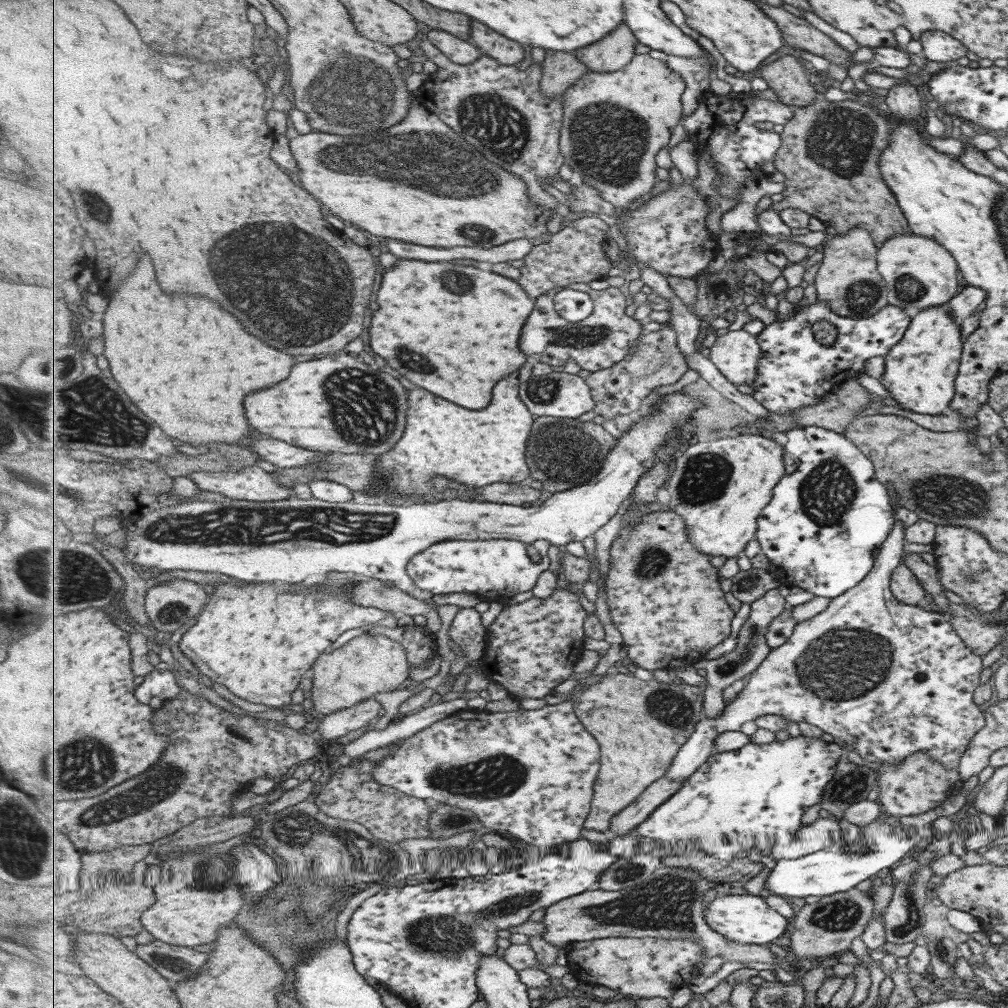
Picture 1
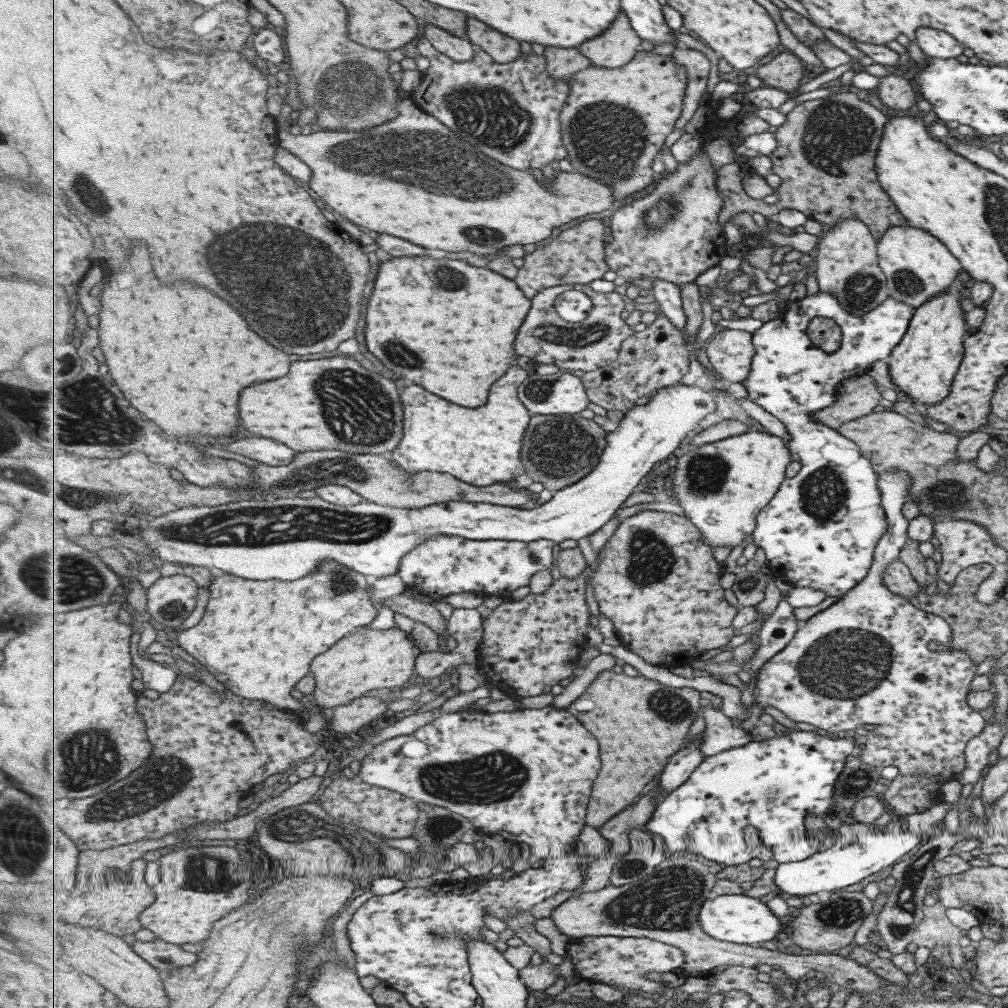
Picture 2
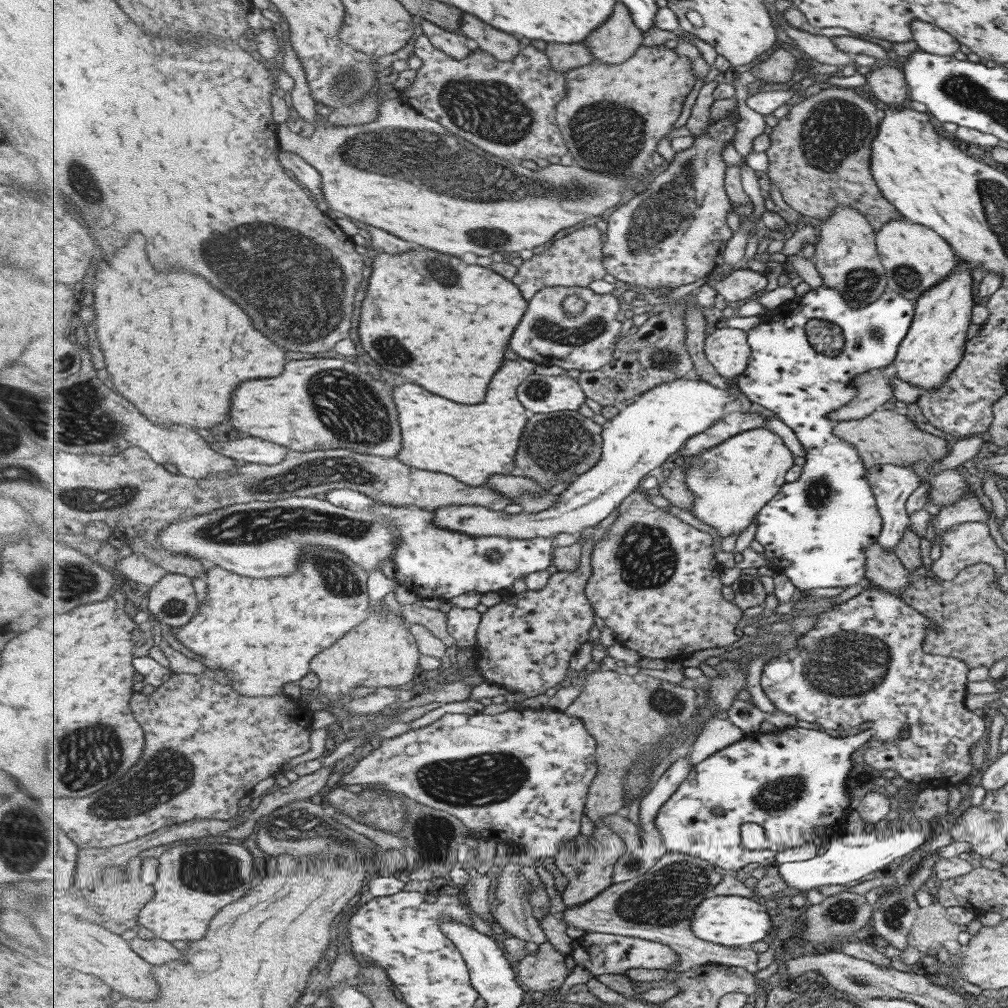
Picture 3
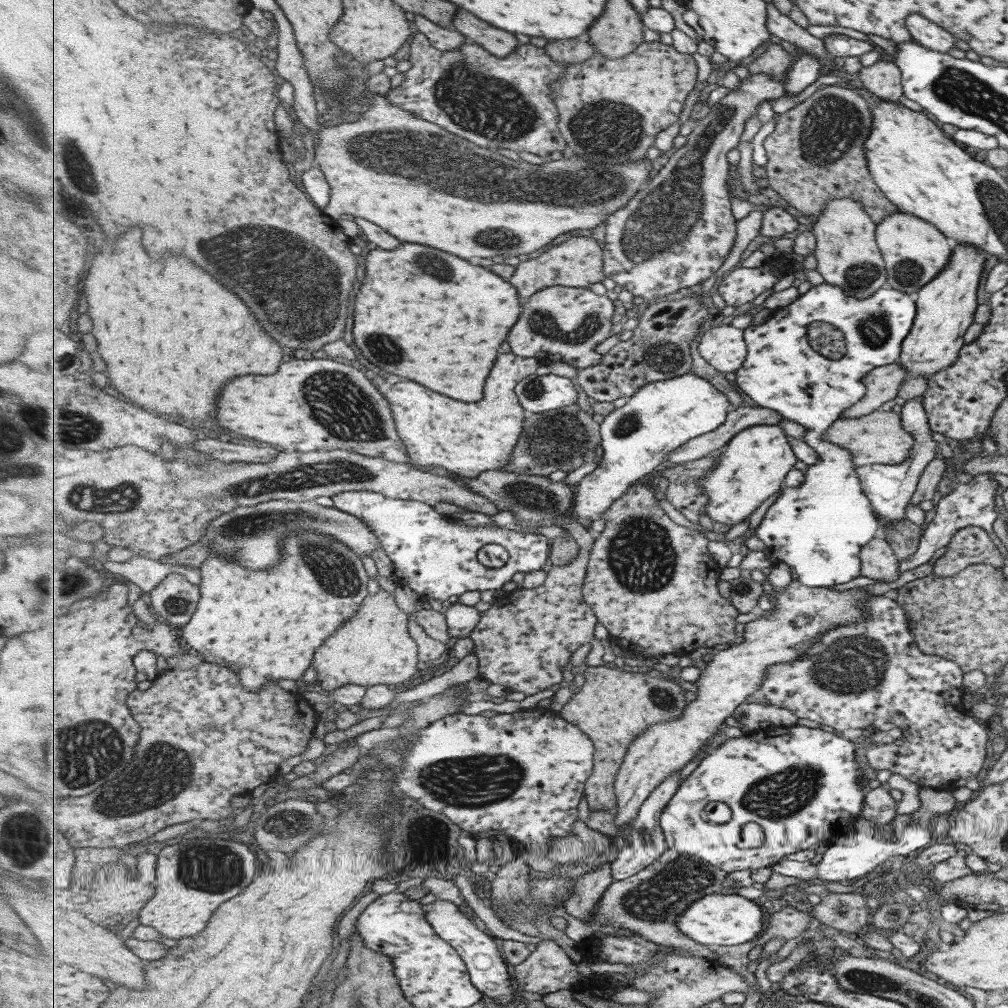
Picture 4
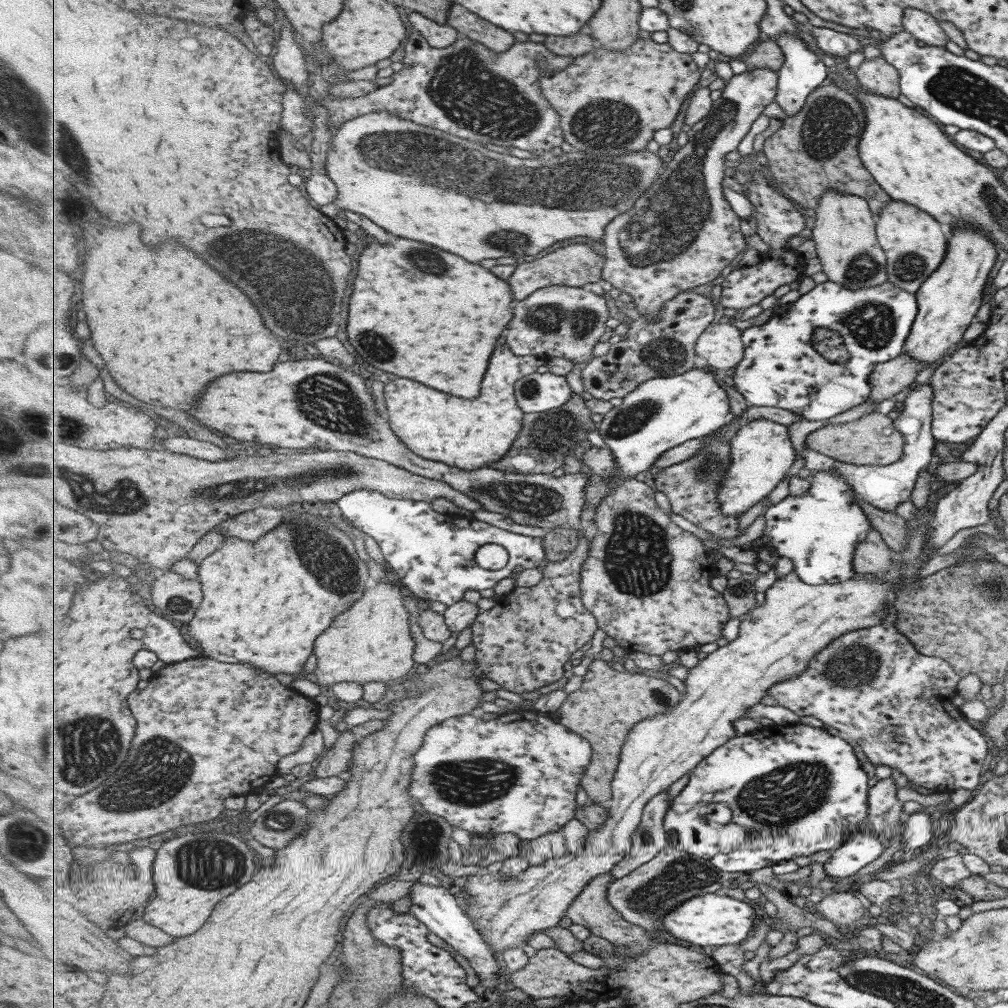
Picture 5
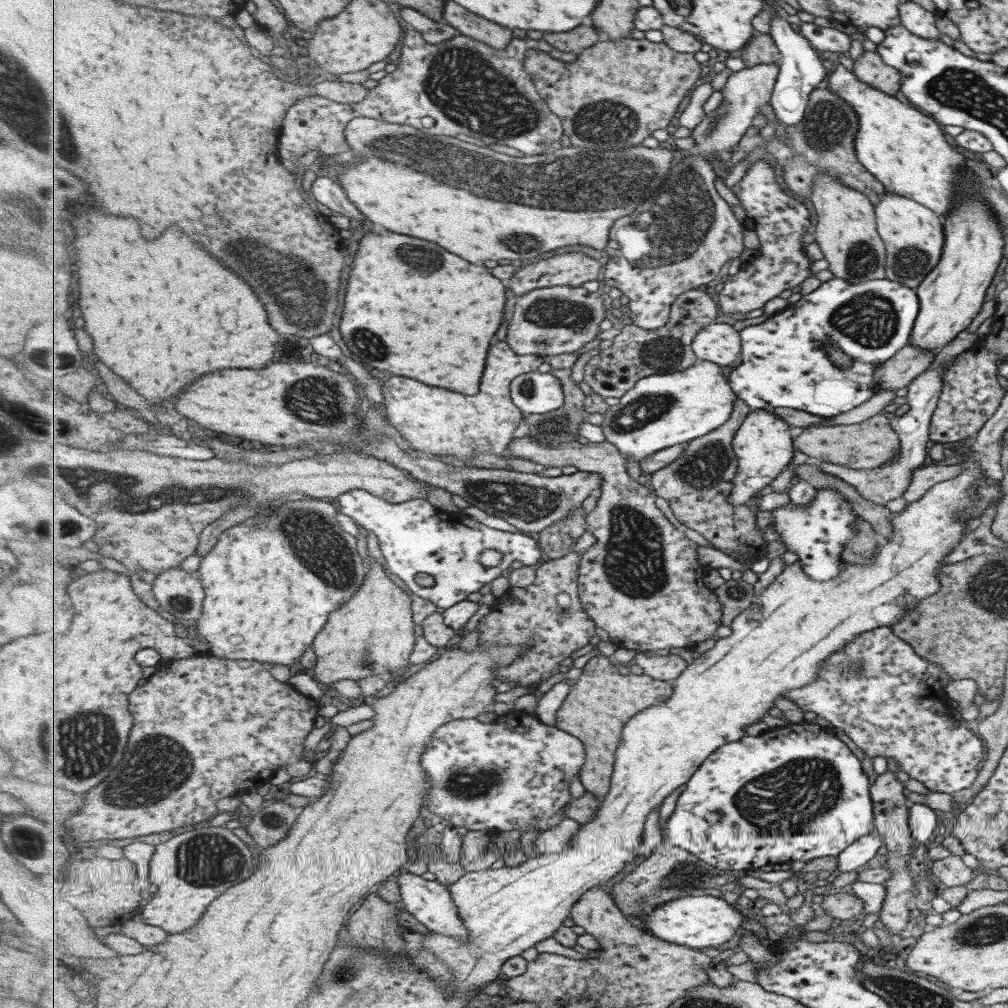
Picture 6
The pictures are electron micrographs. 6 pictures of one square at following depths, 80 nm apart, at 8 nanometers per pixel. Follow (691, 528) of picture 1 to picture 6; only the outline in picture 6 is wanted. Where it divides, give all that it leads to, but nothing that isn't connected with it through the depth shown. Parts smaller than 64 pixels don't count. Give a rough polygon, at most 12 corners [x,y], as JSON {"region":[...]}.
{"region":[[752,410],[734,436],[730,502],[767,492],[793,460],[794,429]]}

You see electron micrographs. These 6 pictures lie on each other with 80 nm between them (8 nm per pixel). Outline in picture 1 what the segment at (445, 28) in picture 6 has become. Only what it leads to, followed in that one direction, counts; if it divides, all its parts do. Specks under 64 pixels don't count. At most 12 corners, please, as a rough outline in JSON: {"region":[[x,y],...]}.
{"region":[[441,29],[428,39],[457,64],[473,64],[485,54],[473,42]]}

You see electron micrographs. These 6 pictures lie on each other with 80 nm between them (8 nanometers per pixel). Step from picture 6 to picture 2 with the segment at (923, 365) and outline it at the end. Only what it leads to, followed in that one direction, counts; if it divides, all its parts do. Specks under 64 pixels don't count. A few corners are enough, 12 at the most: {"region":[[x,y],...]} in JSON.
{"region":[[872,376],[842,380],[838,399],[814,412],[837,429],[871,413],[881,394]]}

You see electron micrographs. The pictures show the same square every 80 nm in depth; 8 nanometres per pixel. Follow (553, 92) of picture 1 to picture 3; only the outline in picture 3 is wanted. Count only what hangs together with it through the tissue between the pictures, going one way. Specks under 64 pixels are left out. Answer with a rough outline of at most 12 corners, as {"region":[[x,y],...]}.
{"region":[[549,44],[547,56],[565,74],[595,60],[585,44]]}

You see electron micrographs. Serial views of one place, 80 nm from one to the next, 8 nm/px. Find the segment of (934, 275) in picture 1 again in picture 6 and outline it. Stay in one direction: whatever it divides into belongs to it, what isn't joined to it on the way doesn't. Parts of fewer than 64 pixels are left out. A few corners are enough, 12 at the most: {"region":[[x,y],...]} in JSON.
{"region":[[884,190],[873,208],[885,279],[914,289],[939,262],[942,220]]}

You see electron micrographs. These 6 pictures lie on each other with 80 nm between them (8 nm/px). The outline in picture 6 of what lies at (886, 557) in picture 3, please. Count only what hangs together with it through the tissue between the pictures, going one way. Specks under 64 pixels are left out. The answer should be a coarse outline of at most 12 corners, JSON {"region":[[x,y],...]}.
{"region":[[857,516],[858,531],[846,544],[844,562],[868,563],[877,538],[868,522]]}

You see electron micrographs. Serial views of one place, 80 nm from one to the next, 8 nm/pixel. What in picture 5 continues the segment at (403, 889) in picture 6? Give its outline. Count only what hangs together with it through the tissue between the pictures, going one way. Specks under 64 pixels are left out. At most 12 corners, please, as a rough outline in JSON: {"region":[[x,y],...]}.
{"region":[[415,880],[410,912],[466,958],[485,990],[499,961],[442,885]]}

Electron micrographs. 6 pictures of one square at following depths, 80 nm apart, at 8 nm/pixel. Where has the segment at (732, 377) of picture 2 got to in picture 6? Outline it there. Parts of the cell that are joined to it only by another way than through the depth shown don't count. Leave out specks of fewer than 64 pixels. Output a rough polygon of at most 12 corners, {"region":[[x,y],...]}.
{"region":[[731,324],[699,331],[699,360],[729,366],[742,354],[742,334]]}

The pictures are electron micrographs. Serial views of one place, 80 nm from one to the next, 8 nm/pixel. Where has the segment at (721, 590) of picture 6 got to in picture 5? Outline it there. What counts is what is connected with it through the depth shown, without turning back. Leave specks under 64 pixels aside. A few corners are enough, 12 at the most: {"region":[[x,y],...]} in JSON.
{"region":[[730,578],[723,596],[730,618],[740,618],[757,604],[753,581]]}

